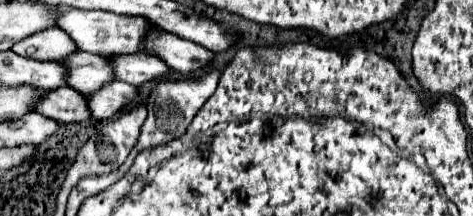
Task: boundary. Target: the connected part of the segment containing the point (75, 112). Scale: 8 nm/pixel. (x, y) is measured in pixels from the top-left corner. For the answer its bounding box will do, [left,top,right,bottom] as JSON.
[36,88,92,122]

